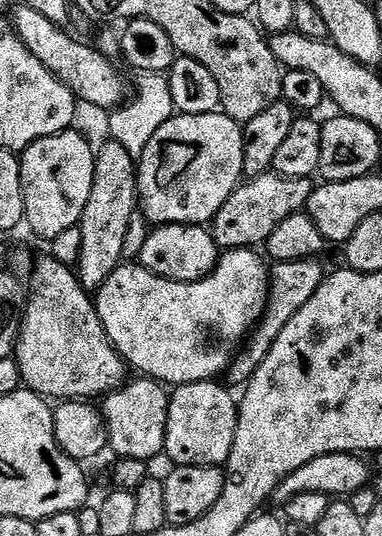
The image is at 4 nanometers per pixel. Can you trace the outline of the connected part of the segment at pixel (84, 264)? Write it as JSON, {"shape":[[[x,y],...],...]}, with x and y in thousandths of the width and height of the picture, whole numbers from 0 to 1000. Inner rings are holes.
{"shape":[[[296,259],[280,261],[270,278],[254,280],[246,295],[246,340],[230,386],[209,414],[215,459],[204,465],[199,507],[217,539],[254,543],[322,493],[325,453],[335,440],[338,418],[364,396],[361,310],[353,297]]]}

